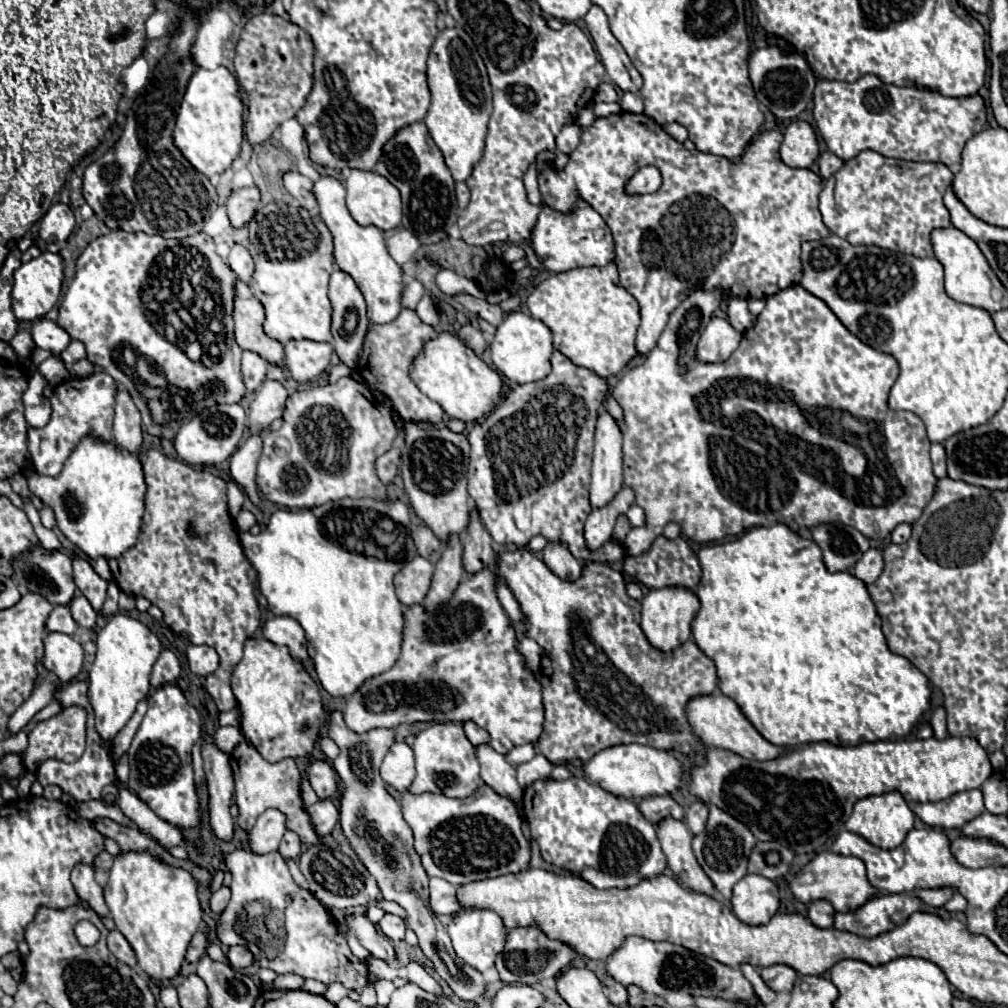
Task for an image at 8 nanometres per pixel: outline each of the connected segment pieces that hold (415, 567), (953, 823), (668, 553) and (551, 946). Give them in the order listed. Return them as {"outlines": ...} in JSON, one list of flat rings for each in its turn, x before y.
{"outlines":[[[415,556,395,576,395,592,397,592,397,598,401,600,403,606,413,606,413,604,423,602,423,598,431,586,433,570,435,570,435,566,429,560]],[[965,790,947,800,925,802,915,808,915,814,933,828,959,828,983,812,985,804,981,790]],[[659,536,651,550,633,558,633,564,623,564,623,572,637,584,649,588,649,590,659,590,665,586,677,586,677,588,685,588,685,590,695,590,701,578,701,568,697,562,695,552,691,550,691,546,687,544,685,538,675,538,675,540,667,540,665,536]],[[515,928,509,932,509,938,505,942,505,954,501,952,495,960,499,978,505,984,535,984,543,978,551,978,557,972,561,972,567,964,575,960,575,952,555,940,549,940,543,932,537,928]]]}

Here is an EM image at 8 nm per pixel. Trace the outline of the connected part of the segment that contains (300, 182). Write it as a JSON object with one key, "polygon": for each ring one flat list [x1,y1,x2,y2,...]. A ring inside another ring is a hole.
{"polygon":[[287,172,283,176,285,188,289,190,289,194,293,198,297,198,301,202,303,208,307,210,315,210,317,208,317,198,313,198,313,180,299,174,299,172]]}

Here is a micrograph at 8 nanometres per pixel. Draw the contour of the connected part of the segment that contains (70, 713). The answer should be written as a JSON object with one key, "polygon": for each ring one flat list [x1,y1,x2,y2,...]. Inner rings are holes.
{"polygon":[[63,708,57,716,53,716,47,722,39,722,35,730,29,734,29,748,25,756,25,768,29,772,37,770,37,764,47,758,57,758,63,762,75,762,81,758,85,750,85,710,83,708]]}

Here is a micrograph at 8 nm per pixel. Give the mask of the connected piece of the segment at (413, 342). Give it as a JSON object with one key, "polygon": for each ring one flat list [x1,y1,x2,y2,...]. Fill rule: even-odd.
{"polygon":[[401,310,401,314,393,322,375,324,369,328,369,332,365,336,363,352,359,356,357,368,359,368,361,376,367,380,367,384,375,386,391,400,393,408,399,412,399,416,405,422,439,424,445,414,437,402,433,402,431,398,421,394,421,390,417,388,417,384,413,382,413,378,409,374,415,358,421,354,421,350,423,350,425,342,429,342,429,338,437,338,435,328,423,324,419,320,419,316,415,314,415,310]]}

